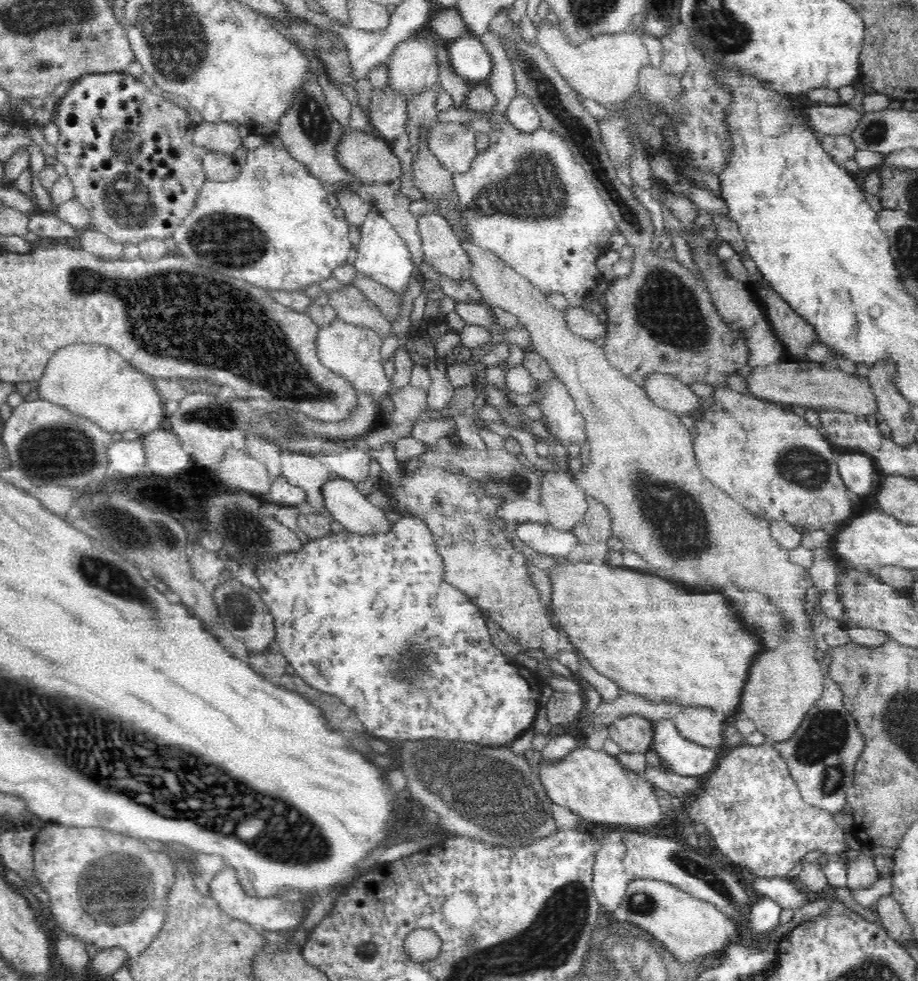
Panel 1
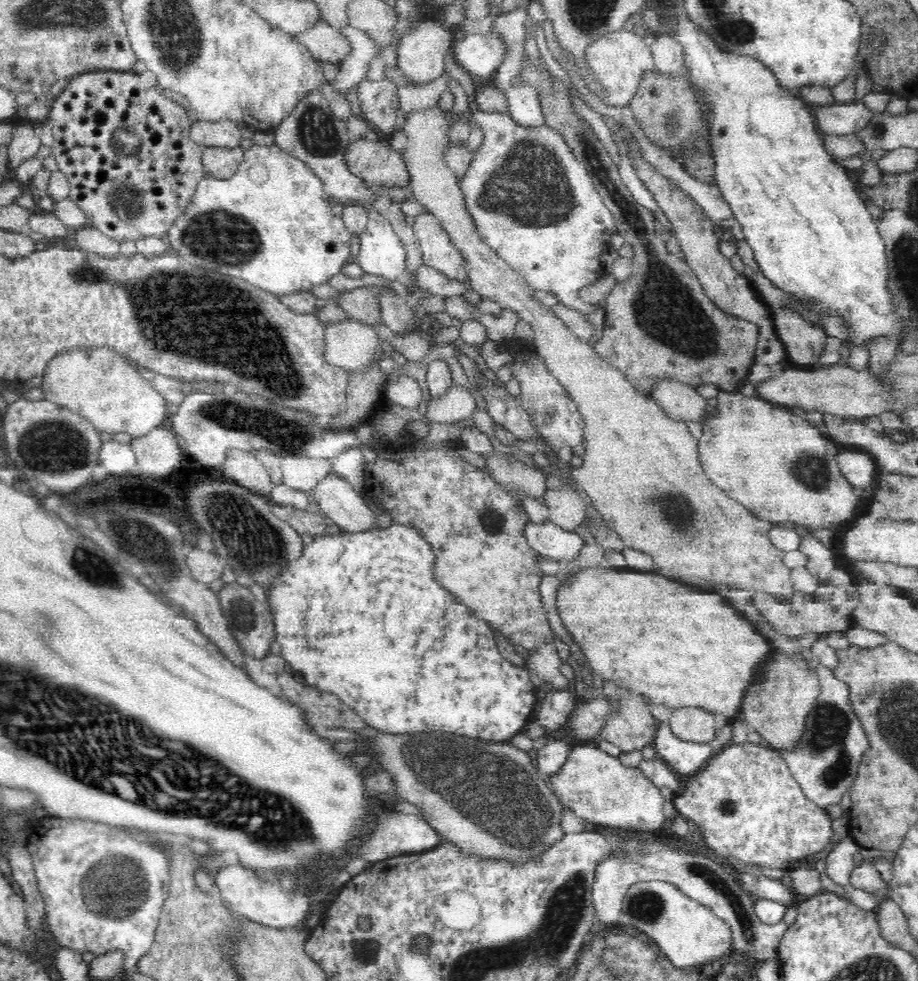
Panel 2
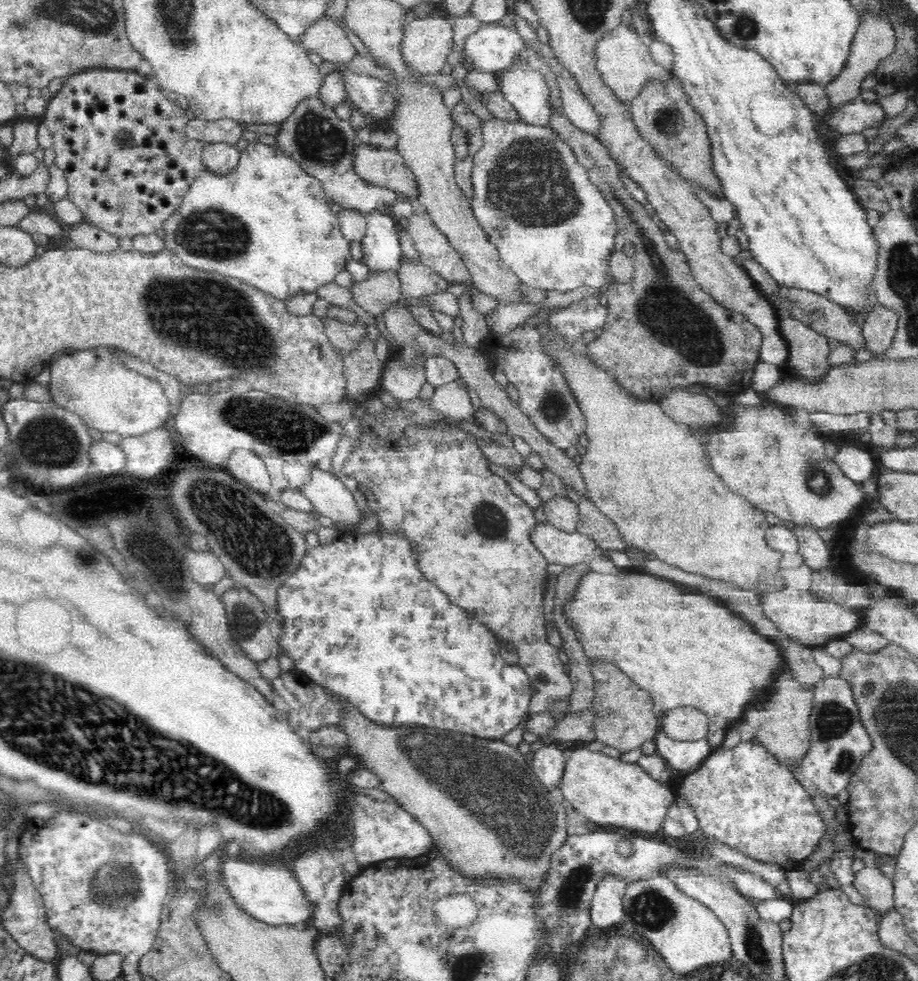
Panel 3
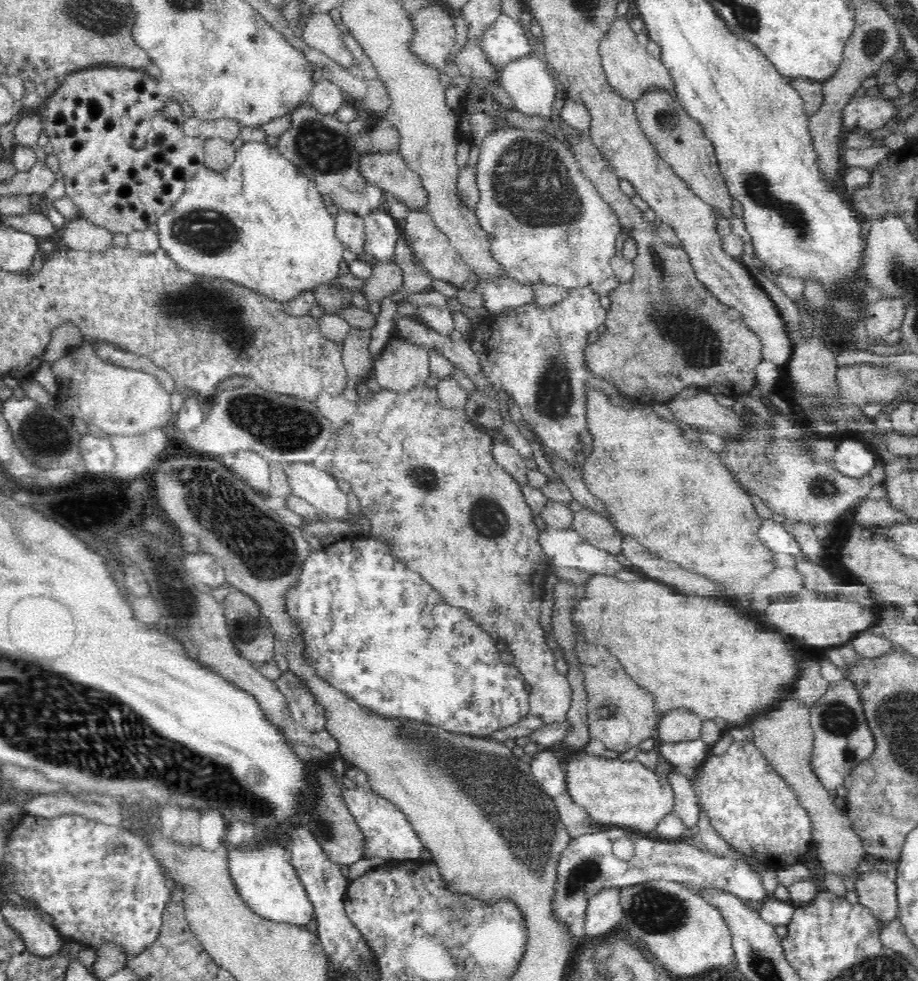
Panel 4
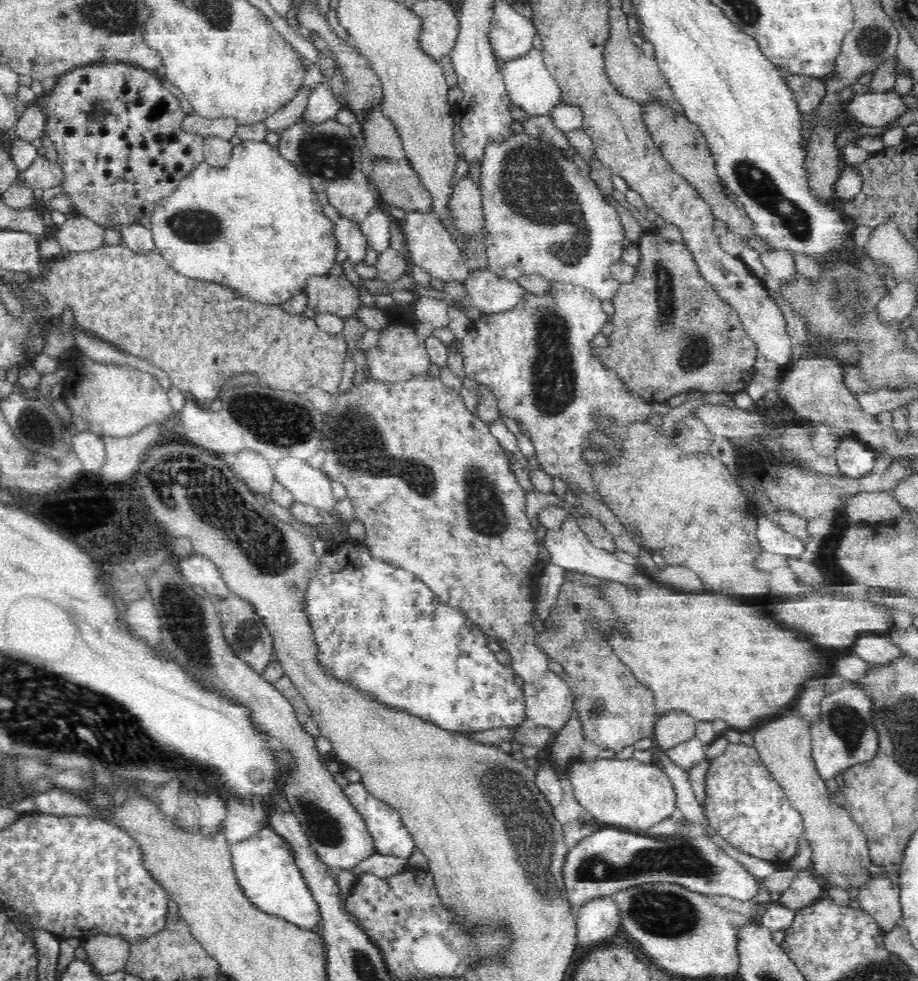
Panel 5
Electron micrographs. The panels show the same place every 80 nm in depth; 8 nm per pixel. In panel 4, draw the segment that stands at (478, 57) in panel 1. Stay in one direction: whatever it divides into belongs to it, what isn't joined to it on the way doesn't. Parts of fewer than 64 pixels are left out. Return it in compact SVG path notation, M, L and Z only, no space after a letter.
M502 14L489 30L474 41L496 69L531 53L526 30L506 14Z

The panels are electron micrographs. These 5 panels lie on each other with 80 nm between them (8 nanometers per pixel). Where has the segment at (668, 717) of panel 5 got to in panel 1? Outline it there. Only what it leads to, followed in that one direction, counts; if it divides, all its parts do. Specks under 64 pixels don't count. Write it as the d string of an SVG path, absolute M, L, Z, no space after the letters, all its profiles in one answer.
M686 707L672 720L684 738L722 755L726 721L718 718L716 711L708 707Z

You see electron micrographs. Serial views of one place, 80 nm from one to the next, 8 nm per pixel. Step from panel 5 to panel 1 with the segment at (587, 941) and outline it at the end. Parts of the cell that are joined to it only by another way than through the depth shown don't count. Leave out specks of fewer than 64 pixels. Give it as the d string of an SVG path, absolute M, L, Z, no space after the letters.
M618 829L608 831L599 837L599 840L600 846L598 846L596 856L594 856L593 889L597 901L609 913L614 913L620 906L629 882L636 881L638 878L652 878L653 880L670 882L694 898L711 902L722 915L727 918L730 916L732 920L736 920L744 943L751 945L752 940L758 938L758 945L762 945L776 937L780 941L802 922L814 920L830 909L833 904L842 903L836 893L827 891L820 898L814 897L814 901L809 902L802 909L794 911L795 915L790 923L782 924L780 928L776 928L768 934L754 933L749 930L749 924L747 924L751 906L748 906L748 894L744 892L744 888L722 866L704 858L690 845L678 844L676 839L668 836L640 834L640 832L626 832Z

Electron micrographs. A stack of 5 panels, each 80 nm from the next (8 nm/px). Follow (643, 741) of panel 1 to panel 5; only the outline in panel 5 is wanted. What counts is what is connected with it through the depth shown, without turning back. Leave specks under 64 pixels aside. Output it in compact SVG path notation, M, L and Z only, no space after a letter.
M564 581L557 600L550 618L545 622L546 631L537 634L537 645L544 654L548 655L550 660L557 660L562 664L565 672L563 677L566 679L573 696L577 696L575 707L580 714L585 740L598 744L602 749L611 748L618 753L626 746L636 744L642 738L652 738L655 722L660 717L655 709L653 692L637 682L636 677L628 670L628 666L624 666L620 662L620 658L616 658L612 648L596 631L596 628L610 630L612 626L618 626L618 624L622 626L622 621L614 616L612 606L606 600L602 600L600 593L593 586L569 581Z

